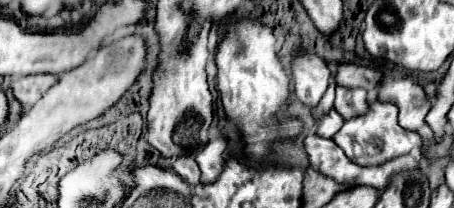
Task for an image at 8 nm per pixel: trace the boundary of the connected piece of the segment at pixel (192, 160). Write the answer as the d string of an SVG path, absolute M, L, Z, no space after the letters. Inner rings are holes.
M182 154L172 162L172 168L182 174L182 178L186 178L186 182L190 184L198 184L200 182L200 168L196 162L196 154Z

